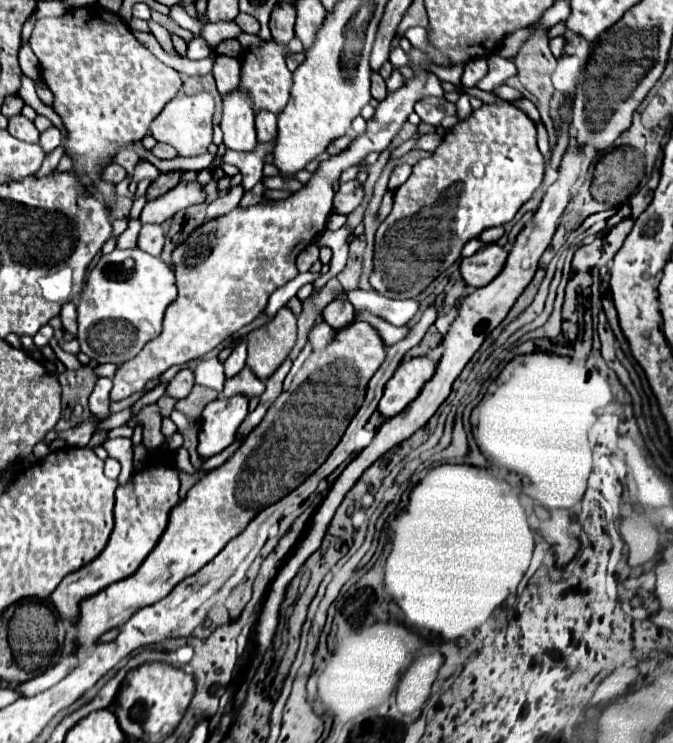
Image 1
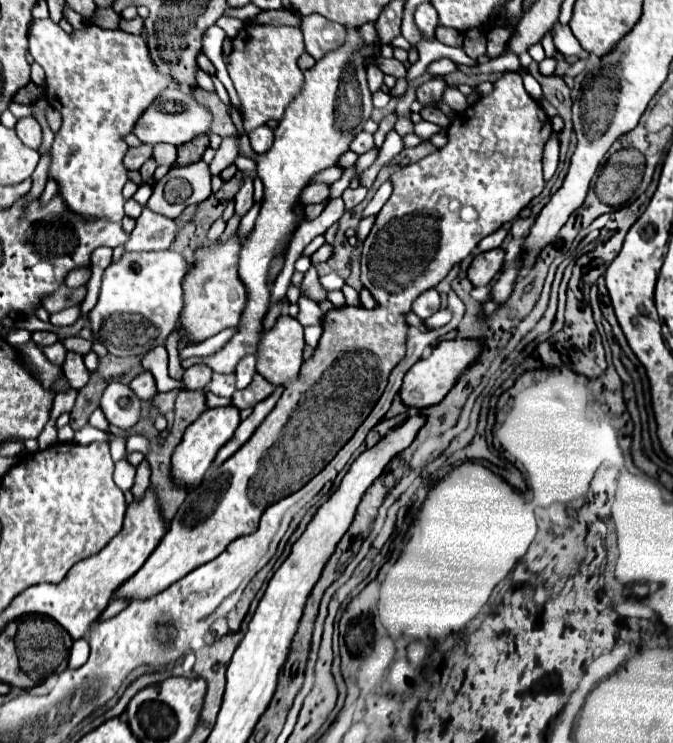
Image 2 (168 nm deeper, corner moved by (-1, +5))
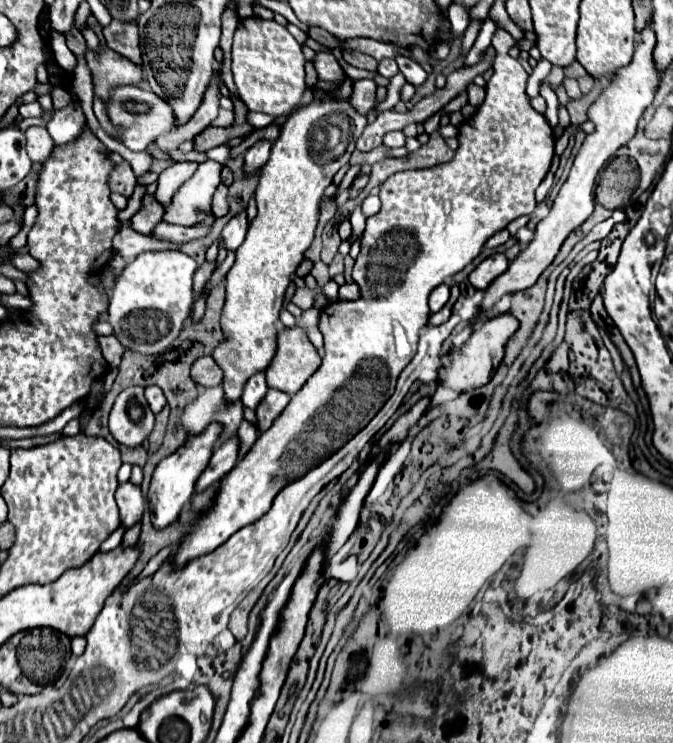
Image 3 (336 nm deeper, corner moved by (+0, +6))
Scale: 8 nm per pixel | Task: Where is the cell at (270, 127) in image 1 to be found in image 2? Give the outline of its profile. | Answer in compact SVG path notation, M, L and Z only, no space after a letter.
M259 125L259 129L247 133L251 139L251 147L257 153L265 153L273 145L273 129L269 125Z

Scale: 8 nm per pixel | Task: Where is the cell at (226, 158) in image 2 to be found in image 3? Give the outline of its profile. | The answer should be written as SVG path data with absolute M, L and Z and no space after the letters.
M218 162L198 164L194 176L178 188L170 204L164 208L162 220L180 226L196 226L204 222L212 212L212 196L220 186L220 170L222 164Z

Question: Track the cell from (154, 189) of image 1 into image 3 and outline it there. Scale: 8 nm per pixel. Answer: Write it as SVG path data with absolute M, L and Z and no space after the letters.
M204 130L194 138L194 150L196 152L206 152L214 146L222 146L230 140L228 130Z

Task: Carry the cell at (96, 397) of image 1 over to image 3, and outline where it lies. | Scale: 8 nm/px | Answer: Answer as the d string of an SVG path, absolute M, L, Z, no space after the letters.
M132 386L120 392L110 412L110 432L118 444L138 448L152 434L154 414L144 398L144 388Z

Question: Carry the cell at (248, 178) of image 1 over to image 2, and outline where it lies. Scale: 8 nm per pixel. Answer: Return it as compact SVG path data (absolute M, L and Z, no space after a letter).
M243 179L239 193L235 195L235 213L245 215L253 205L253 179Z

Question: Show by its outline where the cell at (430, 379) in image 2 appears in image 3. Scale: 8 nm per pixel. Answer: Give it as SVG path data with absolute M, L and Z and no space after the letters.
M498 314L482 324L478 324L472 332L472 336L460 346L454 348L450 352L452 356L452 364L448 368L444 368L446 376L444 380L440 380L440 384L450 386L454 390L466 390L466 388L480 388L484 384L488 384L488 380L492 380L494 372L498 370L498 364L502 362L504 350L506 350L506 342L510 340L510 336L518 330L518 320L510 314Z

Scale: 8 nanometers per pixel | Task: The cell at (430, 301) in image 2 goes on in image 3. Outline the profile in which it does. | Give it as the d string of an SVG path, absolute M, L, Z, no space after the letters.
M440 284L432 294L430 294L430 310L438 312L442 310L442 306L448 302L450 298L450 286L448 284Z

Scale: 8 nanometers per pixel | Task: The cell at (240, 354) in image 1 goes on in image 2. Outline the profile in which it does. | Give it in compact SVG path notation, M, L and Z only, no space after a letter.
M247 355L243 357L243 361L239 361L237 369L235 369L235 377L237 377L237 389L243 389L251 383L251 377L255 373L255 355Z

